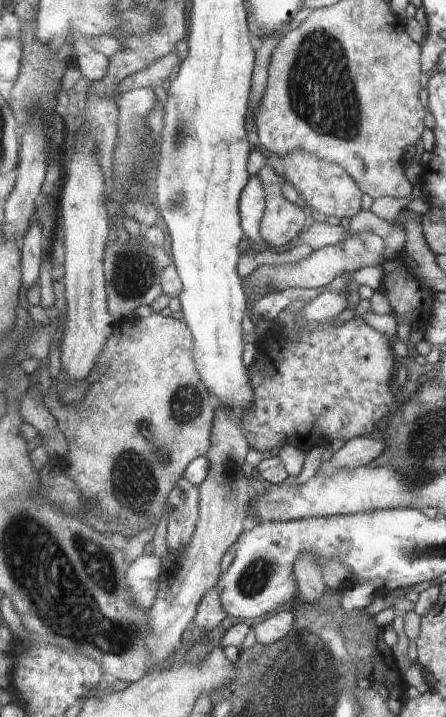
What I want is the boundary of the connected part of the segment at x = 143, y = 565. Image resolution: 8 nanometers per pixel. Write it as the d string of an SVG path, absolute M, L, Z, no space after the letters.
M143 553L132 562L127 579L133 590L134 601L141 608L150 611L156 604L165 568L164 558L152 553Z

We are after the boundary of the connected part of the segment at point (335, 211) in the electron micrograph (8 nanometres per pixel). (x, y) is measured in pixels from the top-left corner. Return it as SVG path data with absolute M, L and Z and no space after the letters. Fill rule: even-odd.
M295 150L292 154L282 158L285 166L285 176L289 182L295 185L298 193L302 194L313 211L326 214L326 216L338 216L338 218L352 218L360 210L360 186L348 174L344 166L333 165L318 158L315 154L306 151Z

